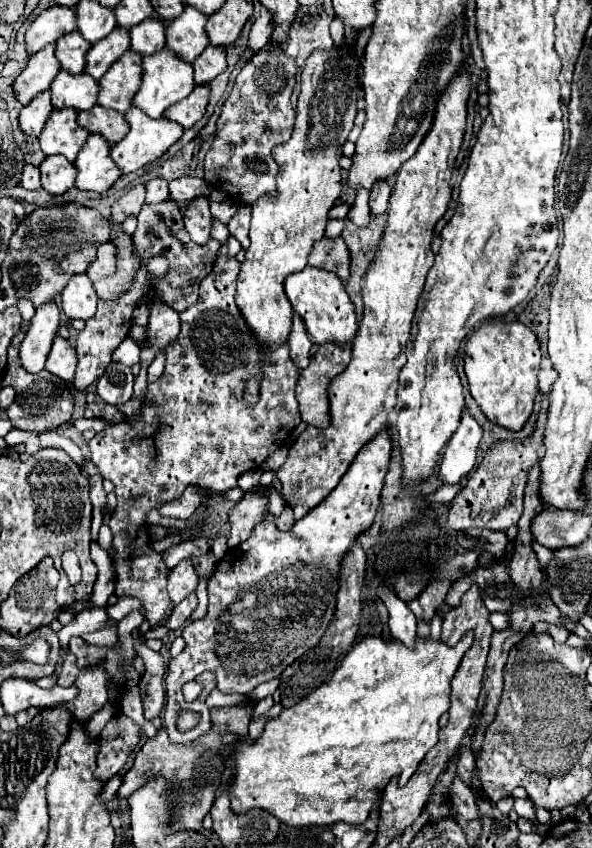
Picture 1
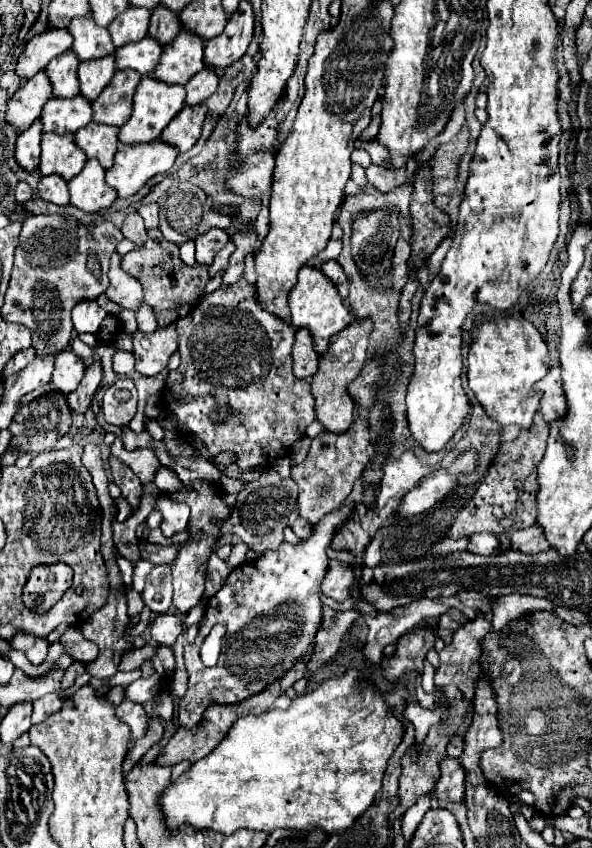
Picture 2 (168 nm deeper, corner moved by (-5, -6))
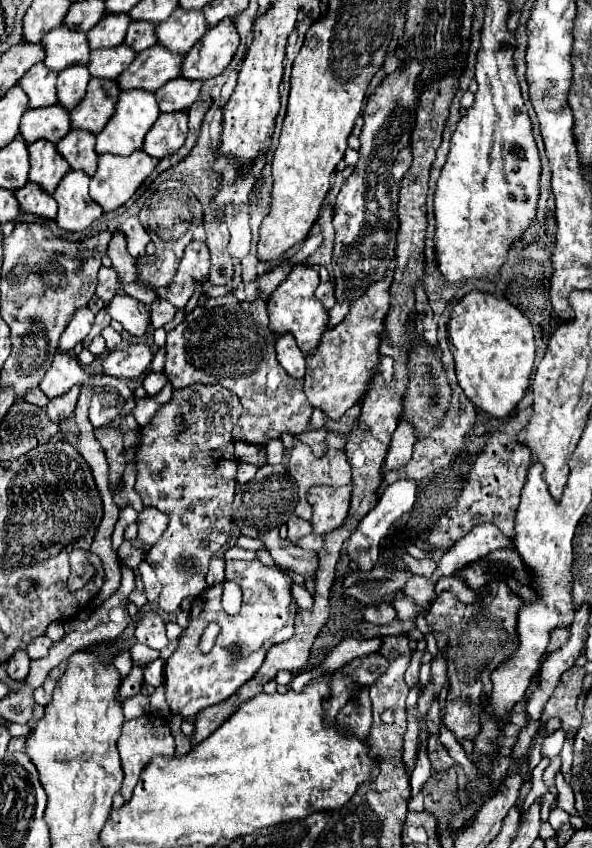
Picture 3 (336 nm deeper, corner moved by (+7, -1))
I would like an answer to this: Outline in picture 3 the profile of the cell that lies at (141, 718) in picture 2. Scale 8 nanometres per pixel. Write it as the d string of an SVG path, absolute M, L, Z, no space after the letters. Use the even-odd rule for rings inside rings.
M133 666L131 674L123 680L119 688L119 702L125 702L127 698L135 696L141 690L141 684L143 684L143 666Z

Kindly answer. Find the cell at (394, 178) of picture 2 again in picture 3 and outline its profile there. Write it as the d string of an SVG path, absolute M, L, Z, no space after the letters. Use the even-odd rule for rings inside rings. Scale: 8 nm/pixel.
M409 146L403 148L403 150L397 154L397 160L395 160L395 166L393 166L393 178L395 178L397 182L401 182L403 174L409 170L411 160L413 160L413 156L411 156L411 148L409 148Z

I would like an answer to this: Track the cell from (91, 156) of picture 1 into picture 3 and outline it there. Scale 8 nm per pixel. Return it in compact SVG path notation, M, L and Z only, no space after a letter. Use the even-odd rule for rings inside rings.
M81 170L67 172L67 176L59 182L53 198L59 204L55 222L63 232L83 232L103 214L103 210L91 202L89 178Z

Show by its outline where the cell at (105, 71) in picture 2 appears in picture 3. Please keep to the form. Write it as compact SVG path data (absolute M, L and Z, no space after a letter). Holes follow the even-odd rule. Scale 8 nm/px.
M71 66L71 70L63 70L63 74L57 76L57 102L65 110L73 110L75 104L79 104L85 96L85 88L89 82L87 66Z

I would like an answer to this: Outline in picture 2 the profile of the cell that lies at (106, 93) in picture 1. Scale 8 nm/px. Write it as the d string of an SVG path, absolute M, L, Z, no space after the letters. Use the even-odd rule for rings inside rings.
M121 69L115 73L111 83L93 101L93 121L121 127L131 115L133 93L139 83L139 71Z

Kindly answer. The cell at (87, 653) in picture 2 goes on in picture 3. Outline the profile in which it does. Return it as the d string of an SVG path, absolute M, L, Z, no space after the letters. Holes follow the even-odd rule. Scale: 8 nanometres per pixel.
M47 636L33 638L27 646L27 654L29 654L29 658L45 658L49 648L51 648L51 640Z

